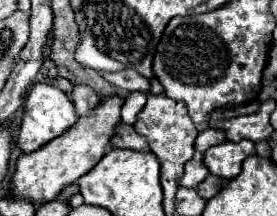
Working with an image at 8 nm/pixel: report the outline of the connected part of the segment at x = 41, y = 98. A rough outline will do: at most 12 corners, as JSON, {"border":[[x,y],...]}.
{"border":[[35,84],[17,144],[35,152],[79,116],[65,92]]}

